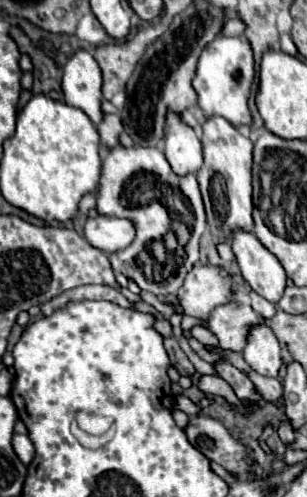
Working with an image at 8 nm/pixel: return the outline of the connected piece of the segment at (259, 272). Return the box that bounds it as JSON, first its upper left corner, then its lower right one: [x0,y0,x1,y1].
[230,229,286,303]

